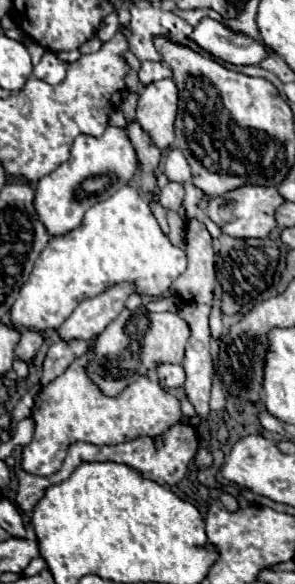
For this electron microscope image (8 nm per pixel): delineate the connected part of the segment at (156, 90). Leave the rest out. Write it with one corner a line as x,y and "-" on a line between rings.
161,79
141,91
137,105
137,123
149,135
155,147
165,151
175,139
177,87
173,79

